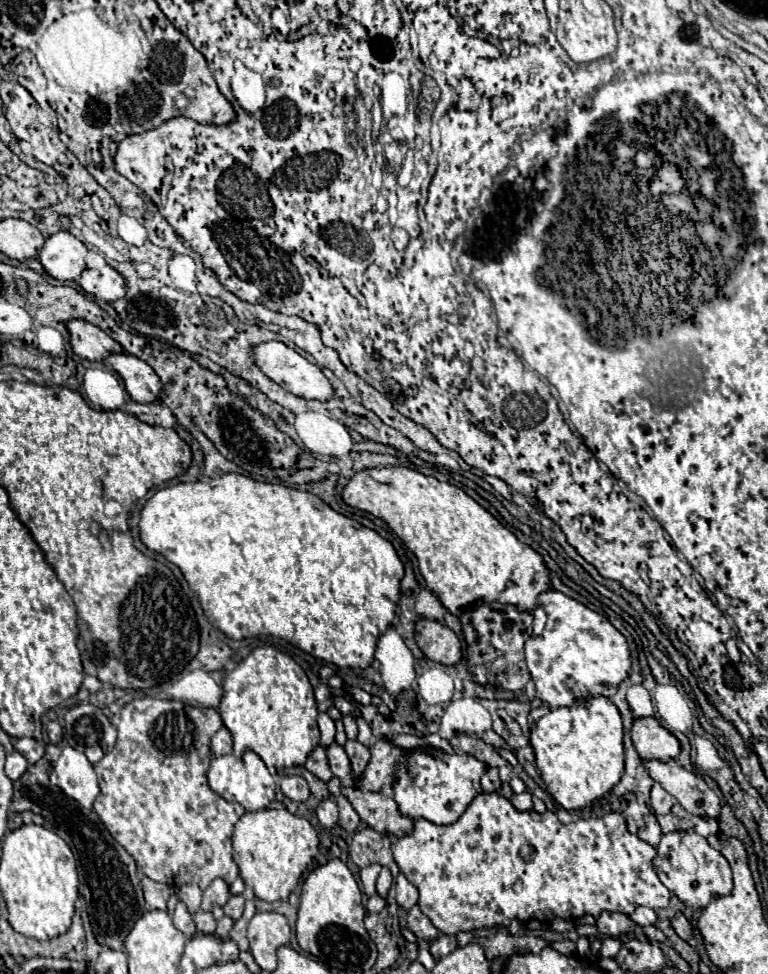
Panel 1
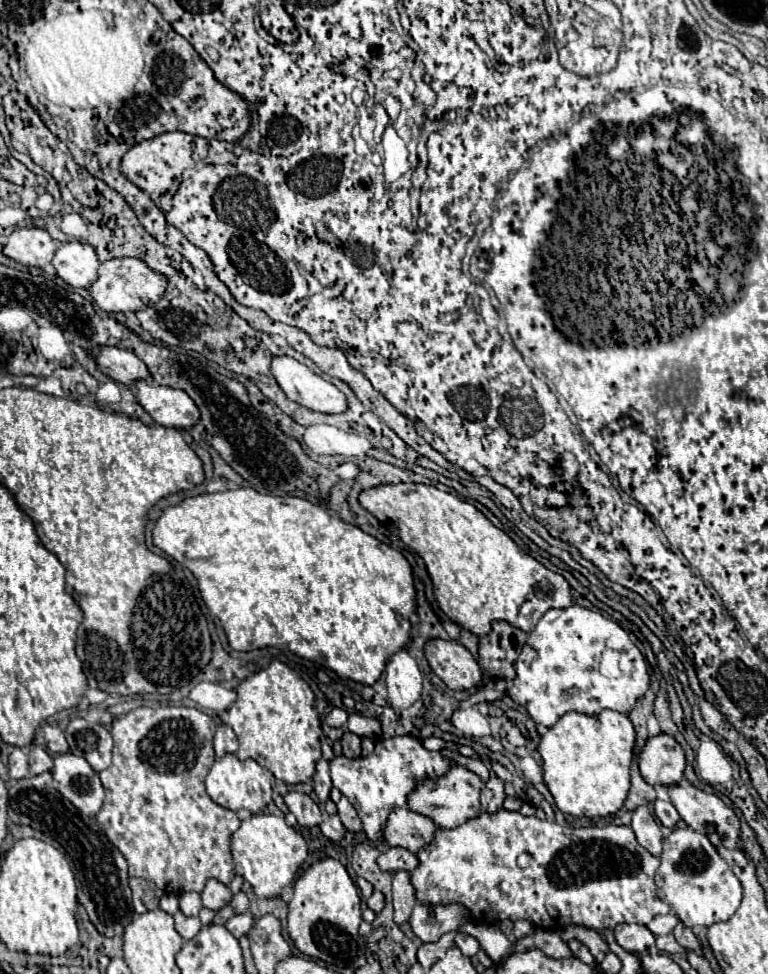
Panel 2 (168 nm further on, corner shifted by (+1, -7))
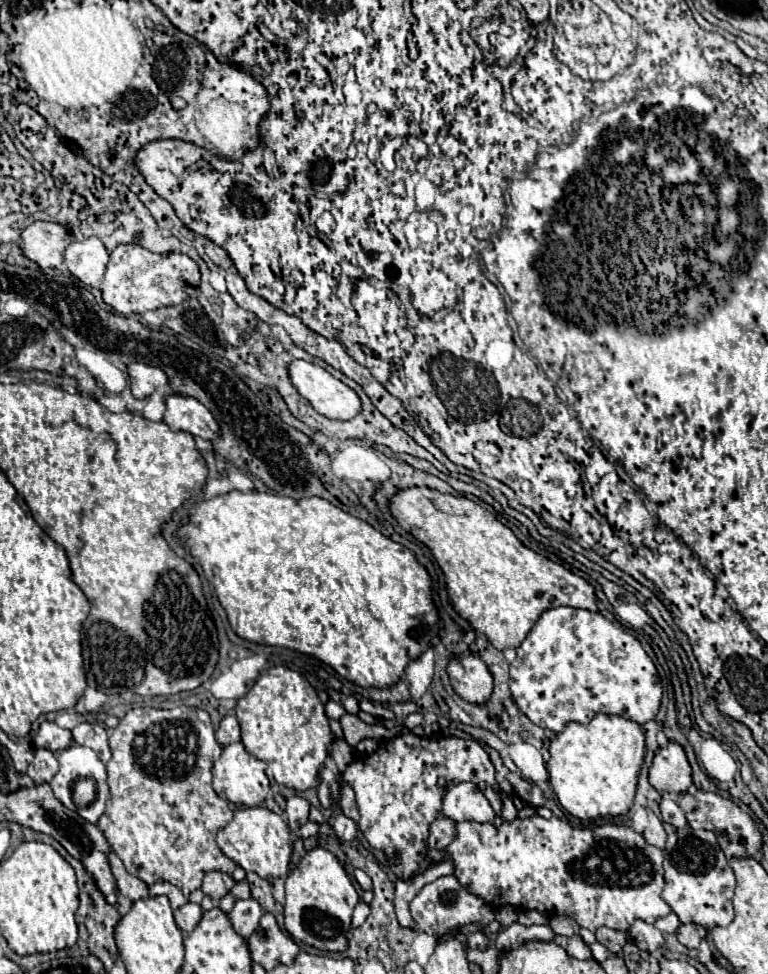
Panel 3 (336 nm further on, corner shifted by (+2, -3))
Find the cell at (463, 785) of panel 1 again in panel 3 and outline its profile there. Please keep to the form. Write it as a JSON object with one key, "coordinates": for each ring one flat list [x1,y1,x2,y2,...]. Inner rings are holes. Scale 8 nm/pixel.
{"coordinates":[[462,782,456,786,450,786,444,794,444,806,442,814,448,818,454,818,454,822,494,822,494,810,484,798,482,792,478,792,470,782]]}

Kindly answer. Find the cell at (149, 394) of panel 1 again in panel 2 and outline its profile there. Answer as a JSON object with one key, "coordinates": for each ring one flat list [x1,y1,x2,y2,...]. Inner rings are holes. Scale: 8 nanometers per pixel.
{"coordinates":[[135,380,133,392,143,410,161,426,191,428,199,420,195,402,183,392,149,380]]}

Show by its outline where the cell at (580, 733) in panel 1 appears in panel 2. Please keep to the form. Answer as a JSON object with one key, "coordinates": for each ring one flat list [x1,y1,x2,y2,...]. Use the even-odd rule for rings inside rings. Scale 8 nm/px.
{"coordinates":[[603,710,597,716,567,712,549,728,539,742,543,758,543,778,555,798,557,808,571,816,615,814,629,792,629,764,633,758,635,730,627,714]]}

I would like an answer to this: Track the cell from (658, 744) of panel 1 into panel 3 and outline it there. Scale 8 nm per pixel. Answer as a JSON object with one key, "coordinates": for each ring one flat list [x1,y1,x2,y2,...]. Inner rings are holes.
{"coordinates":[[670,742,668,748,658,748,650,768,650,784,658,792,684,794,692,786,692,768,678,742]]}

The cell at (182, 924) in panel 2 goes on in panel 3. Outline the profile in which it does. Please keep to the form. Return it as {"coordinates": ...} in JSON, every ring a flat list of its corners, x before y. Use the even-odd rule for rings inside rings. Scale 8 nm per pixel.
{"coordinates":[[184,904,180,908,174,910,174,920,176,920,176,926,182,930,182,932,192,932,198,922,202,920,202,908,200,904]]}

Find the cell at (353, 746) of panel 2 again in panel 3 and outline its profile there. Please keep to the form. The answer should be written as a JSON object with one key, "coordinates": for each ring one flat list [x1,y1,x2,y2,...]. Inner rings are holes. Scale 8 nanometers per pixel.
{"coordinates":[[348,712,340,718,340,724,342,724,342,730,344,730,346,742,350,746,356,746,360,740,365,738,388,741,400,734,400,726,396,726,394,730,386,730,384,726,378,726,378,724,366,724,356,714,348,714]]}

